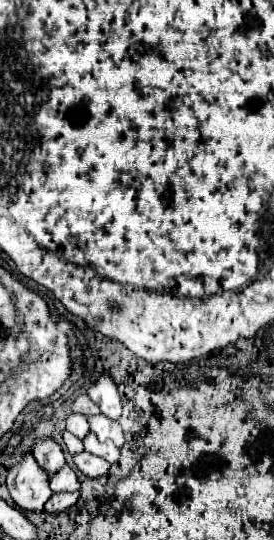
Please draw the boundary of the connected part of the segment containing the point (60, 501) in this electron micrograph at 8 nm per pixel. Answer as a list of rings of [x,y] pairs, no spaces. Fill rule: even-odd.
[[[63,491],[63,493],[53,493],[49,497],[49,501],[45,503],[45,511],[49,513],[57,513],[57,511],[65,511],[71,505],[75,505],[79,499],[79,491]]]

